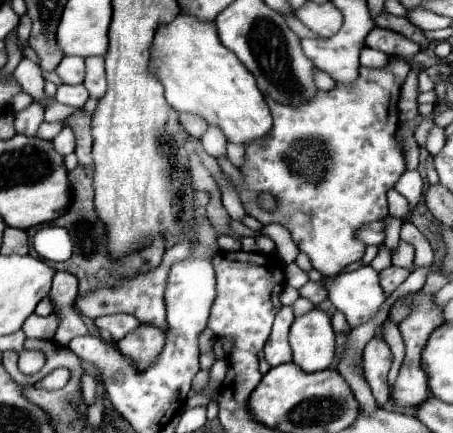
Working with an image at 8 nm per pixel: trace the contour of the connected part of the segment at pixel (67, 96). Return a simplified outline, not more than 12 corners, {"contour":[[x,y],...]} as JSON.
{"contour":[[82,84],[58,86],[54,98],[60,104],[82,108],[88,92]]}

